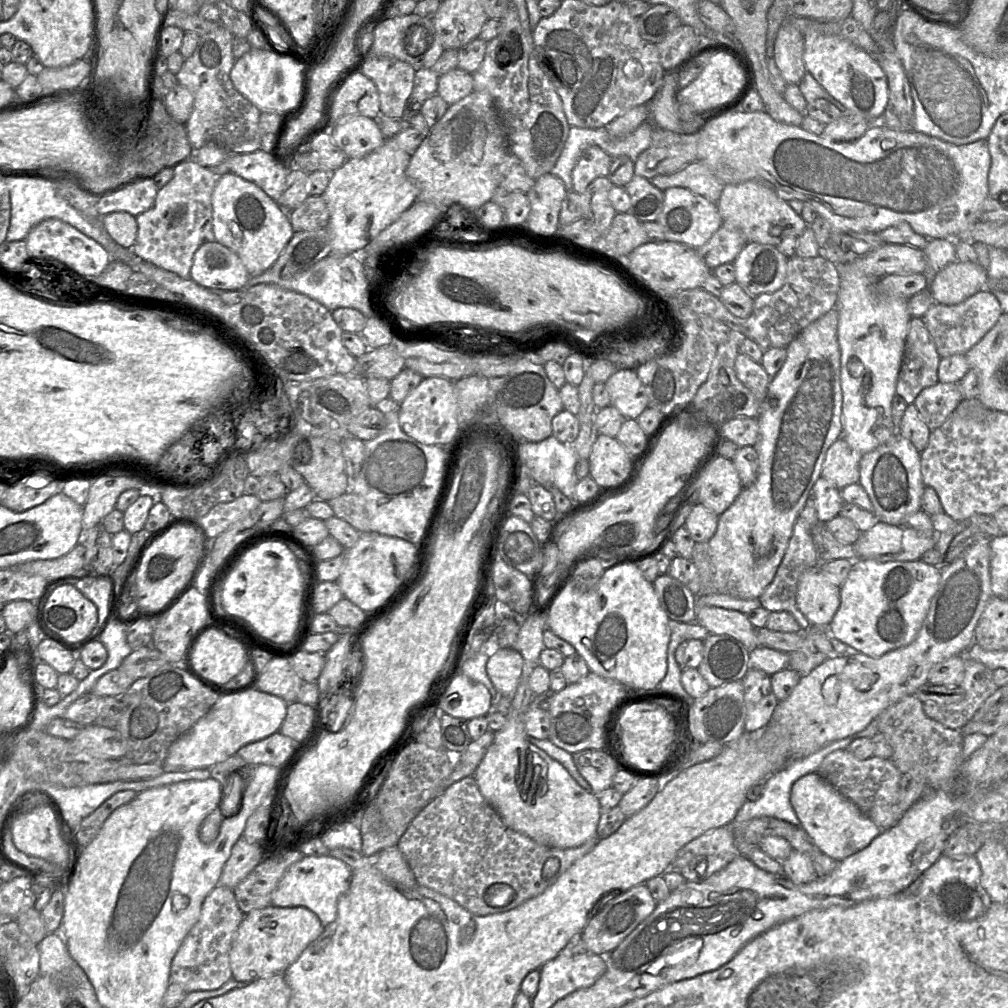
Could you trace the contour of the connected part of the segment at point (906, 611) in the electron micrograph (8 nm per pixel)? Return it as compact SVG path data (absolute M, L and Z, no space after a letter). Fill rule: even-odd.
M854 560L840 587L840 606L830 622L830 635L872 658L907 646L915 639L926 618L940 578L940 569L921 560Z

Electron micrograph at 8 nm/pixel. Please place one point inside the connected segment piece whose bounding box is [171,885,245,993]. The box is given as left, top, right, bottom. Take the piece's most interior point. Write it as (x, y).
(202, 963)

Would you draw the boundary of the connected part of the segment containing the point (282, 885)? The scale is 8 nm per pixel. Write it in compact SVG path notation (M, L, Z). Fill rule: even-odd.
M305 856L293 863L285 872L272 893L272 906L306 907L319 917L324 926L327 926L337 917L338 900L349 889L352 871L345 862L334 857Z

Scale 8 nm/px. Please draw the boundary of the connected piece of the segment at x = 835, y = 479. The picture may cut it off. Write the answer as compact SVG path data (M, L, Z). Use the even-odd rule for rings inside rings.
M843 437L837 439L828 449L821 476L838 489L859 481L859 457Z

